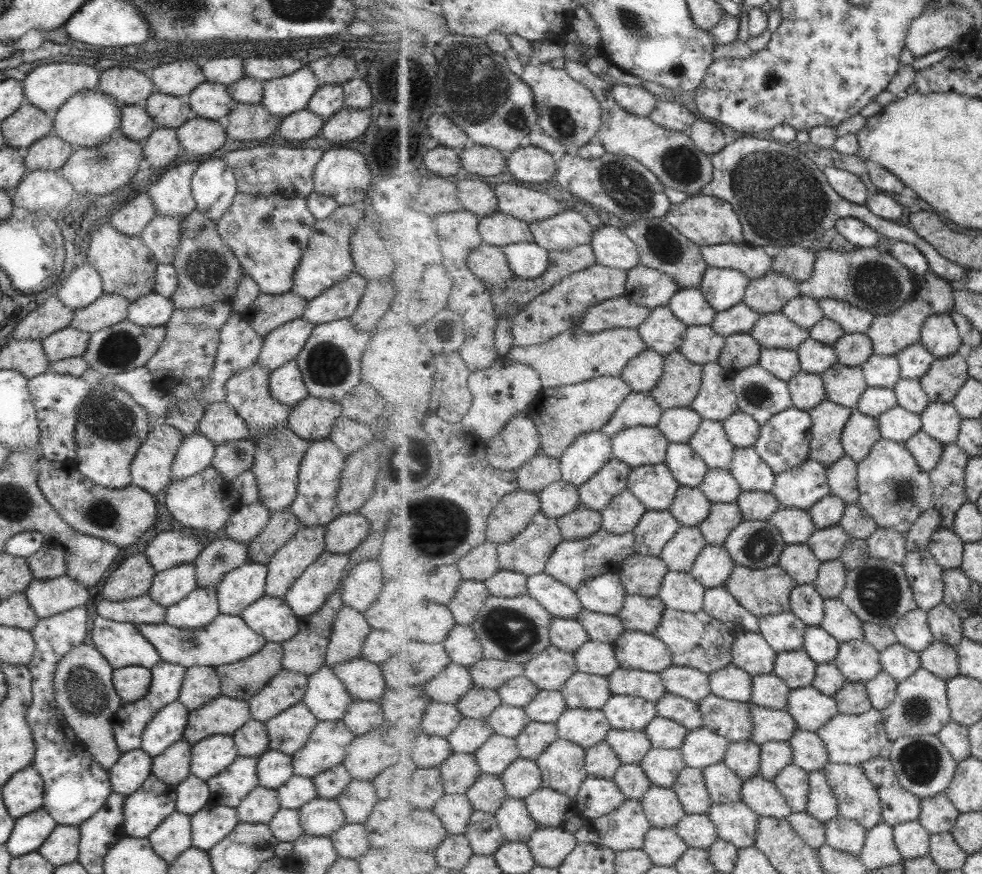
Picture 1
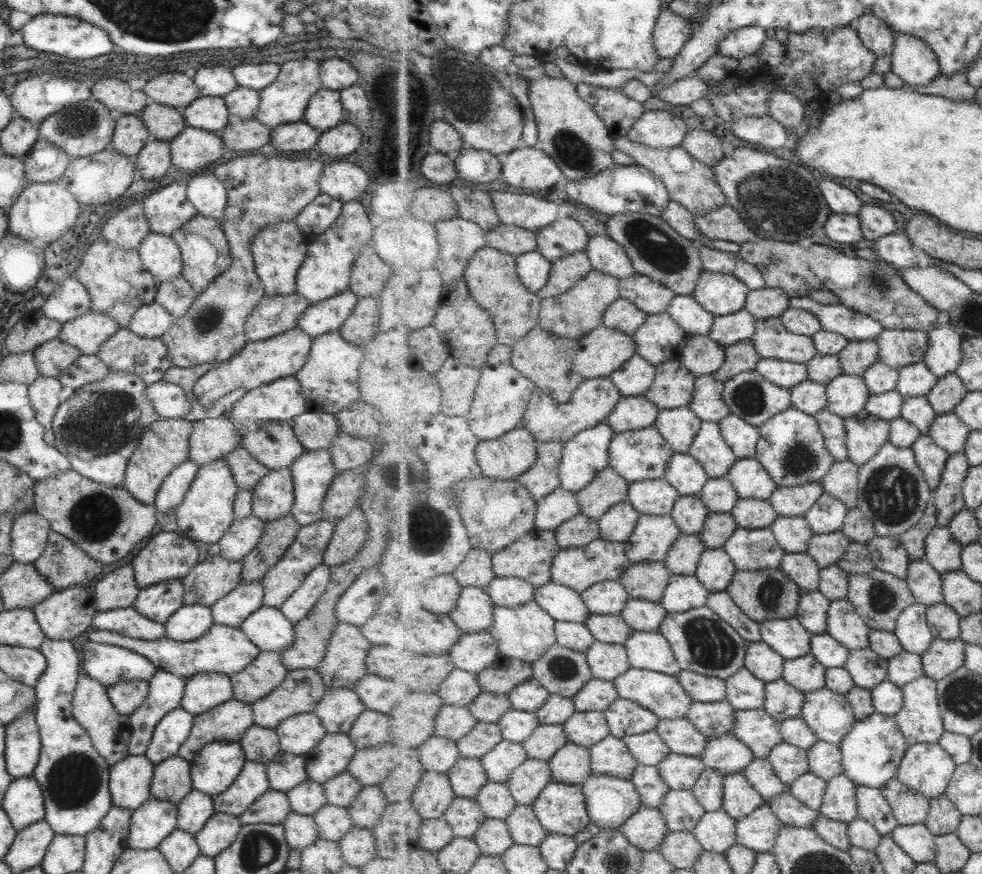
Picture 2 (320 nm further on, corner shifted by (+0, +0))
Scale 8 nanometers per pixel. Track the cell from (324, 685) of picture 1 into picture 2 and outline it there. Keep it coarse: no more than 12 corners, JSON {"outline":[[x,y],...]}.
{"outline":[[329,687],[313,713],[327,733],[346,735],[365,707]]}

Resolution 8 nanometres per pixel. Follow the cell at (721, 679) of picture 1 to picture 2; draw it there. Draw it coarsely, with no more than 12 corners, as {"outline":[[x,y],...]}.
{"outline":[[747,667],[726,679],[736,711],[764,708],[766,682]]}

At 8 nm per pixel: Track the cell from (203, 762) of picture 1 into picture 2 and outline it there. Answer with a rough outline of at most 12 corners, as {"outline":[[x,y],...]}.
{"outline":[[213,741],[188,761],[192,790],[213,796],[237,778],[239,743]]}

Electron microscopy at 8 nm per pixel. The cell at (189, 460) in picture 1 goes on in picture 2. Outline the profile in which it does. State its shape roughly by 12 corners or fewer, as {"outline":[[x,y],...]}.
{"outline":[[187,460],[157,489],[153,505],[164,513],[177,507],[198,468]]}

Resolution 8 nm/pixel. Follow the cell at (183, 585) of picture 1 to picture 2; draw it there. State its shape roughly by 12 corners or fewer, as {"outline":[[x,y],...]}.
{"outline":[[181,580],[140,589],[132,607],[165,621],[182,605]]}

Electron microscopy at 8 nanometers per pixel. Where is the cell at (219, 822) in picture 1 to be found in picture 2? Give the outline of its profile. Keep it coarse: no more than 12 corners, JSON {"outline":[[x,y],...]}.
{"outline":[[211,815],[194,834],[200,854],[215,858],[235,840],[238,817]]}

